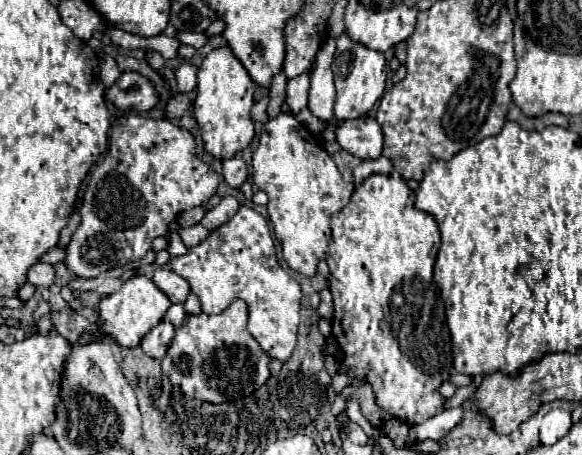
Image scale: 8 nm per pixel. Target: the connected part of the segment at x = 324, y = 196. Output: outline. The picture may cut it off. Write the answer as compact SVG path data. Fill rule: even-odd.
M310 72L308 76L300 76L300 80L288 80L286 104L290 114L282 112L278 118L262 126L260 144L252 158L252 180L268 194L268 218L278 242L282 244L286 264L312 278L318 262L326 258L328 252L332 238L330 218L350 202L354 186L342 180L342 174L322 142L296 120L296 114L308 104L308 88Z

